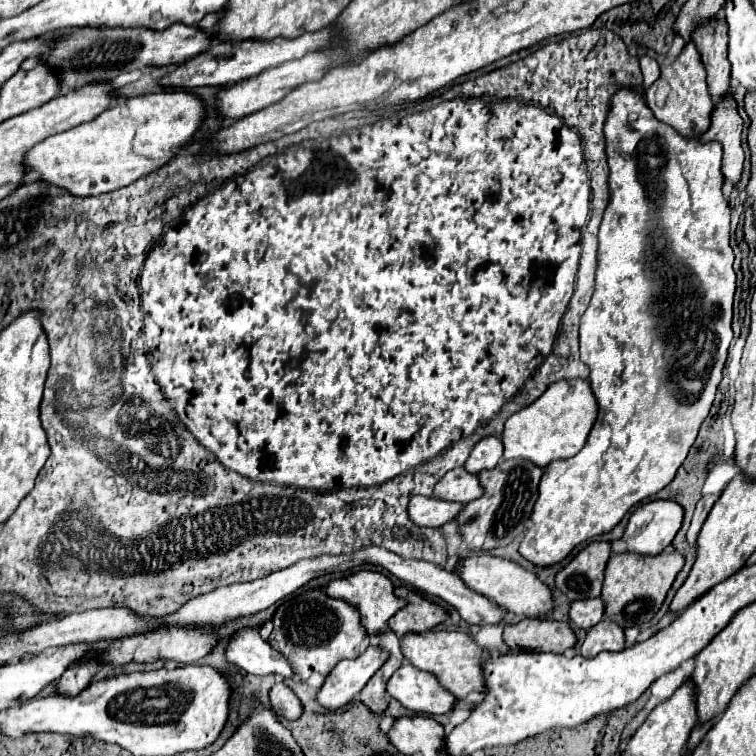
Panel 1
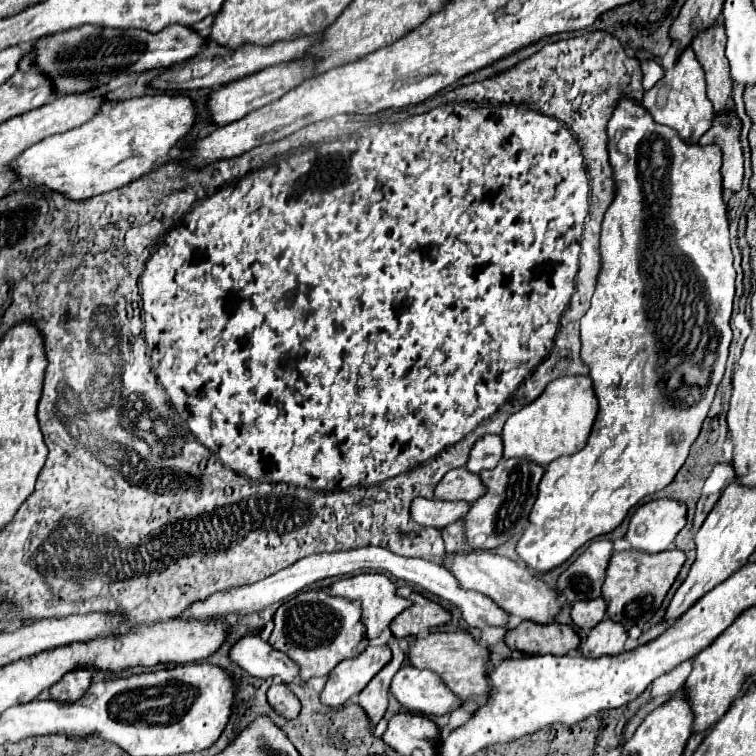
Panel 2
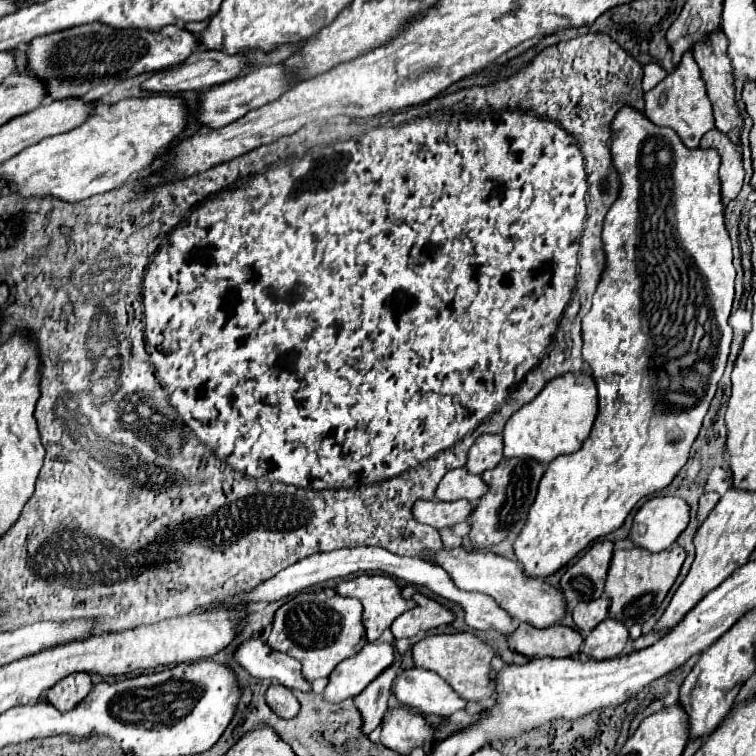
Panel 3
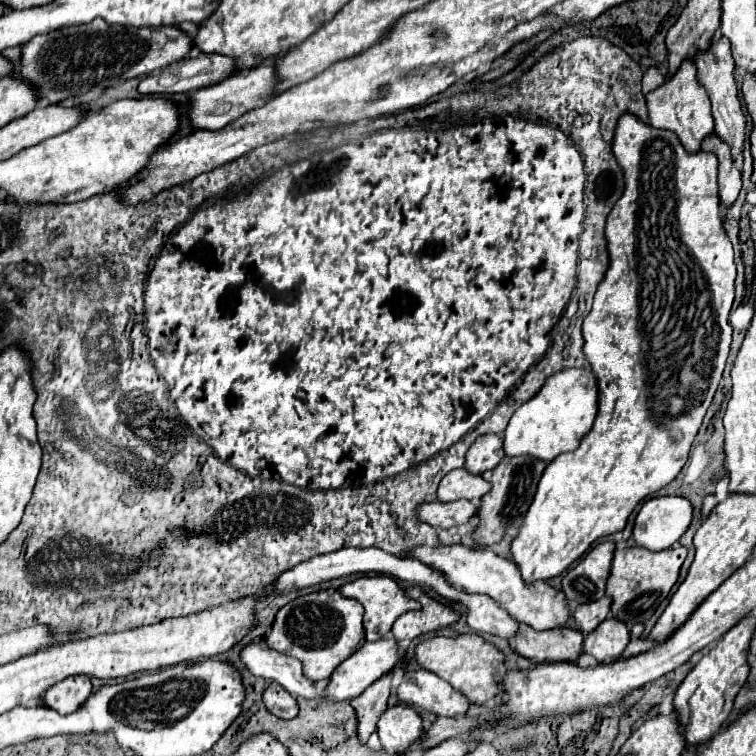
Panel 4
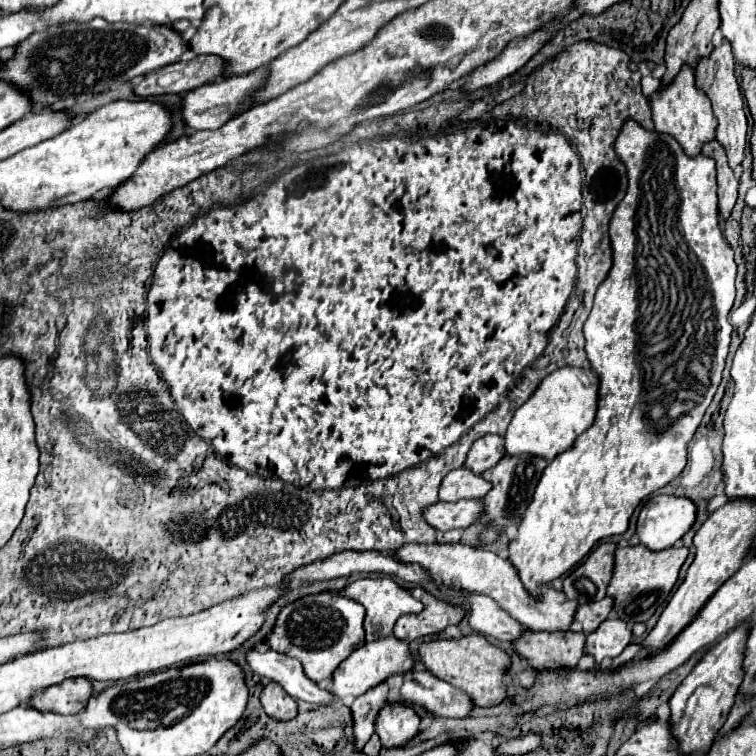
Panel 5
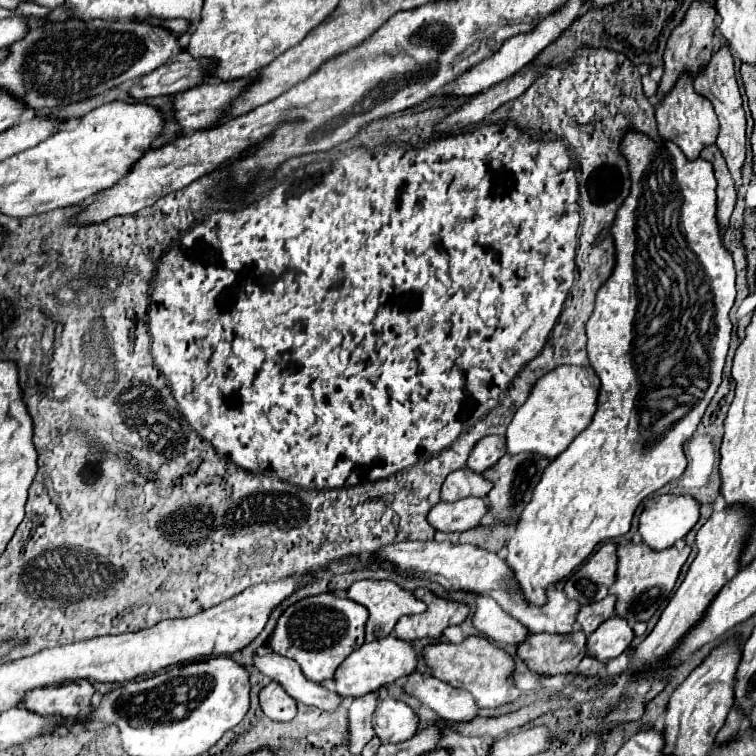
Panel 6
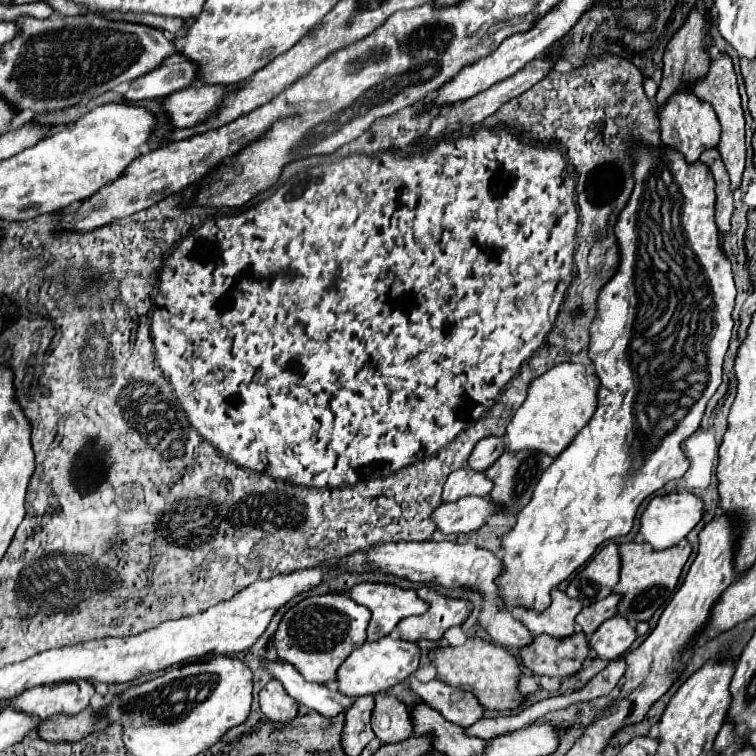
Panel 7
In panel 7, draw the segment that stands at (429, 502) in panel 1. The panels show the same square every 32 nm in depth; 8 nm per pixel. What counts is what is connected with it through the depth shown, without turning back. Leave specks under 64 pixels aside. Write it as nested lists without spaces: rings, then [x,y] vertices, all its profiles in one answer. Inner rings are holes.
[[[464,496],[458,502],[442,502],[432,512],[432,522],[444,534],[468,534],[484,526],[484,518],[494,514],[496,506],[488,498]]]

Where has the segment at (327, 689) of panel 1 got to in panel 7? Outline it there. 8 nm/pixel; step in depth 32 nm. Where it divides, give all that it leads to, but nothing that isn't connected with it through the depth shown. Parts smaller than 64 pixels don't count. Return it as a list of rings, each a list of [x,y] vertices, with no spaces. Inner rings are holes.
[[[384,636],[376,642],[366,642],[360,648],[356,648],[338,668],[336,682],[338,692],[350,698],[366,696],[366,694],[378,694],[382,690],[388,690],[390,686],[398,684],[400,680],[408,678],[412,672],[416,672],[420,662],[420,650],[416,642],[406,642],[398,636]]]

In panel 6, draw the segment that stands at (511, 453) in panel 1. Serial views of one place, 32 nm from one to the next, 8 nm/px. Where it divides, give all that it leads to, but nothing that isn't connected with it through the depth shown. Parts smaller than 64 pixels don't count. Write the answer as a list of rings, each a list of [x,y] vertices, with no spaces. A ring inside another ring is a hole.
[[[558,366],[556,370],[548,372],[544,380],[536,382],[528,400],[520,406],[508,426],[508,454],[536,452],[554,460],[560,452],[564,452],[564,448],[568,448],[576,434],[580,434],[592,422],[592,416],[596,412],[598,386],[598,376],[584,366]]]

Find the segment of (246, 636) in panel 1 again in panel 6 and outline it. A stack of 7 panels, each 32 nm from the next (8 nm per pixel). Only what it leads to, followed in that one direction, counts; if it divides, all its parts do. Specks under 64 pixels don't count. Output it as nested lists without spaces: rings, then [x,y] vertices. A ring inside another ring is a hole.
[[[270,652],[270,654],[264,654],[264,656],[254,654],[252,662],[254,662],[256,670],[260,670],[268,678],[280,682],[282,688],[298,702],[302,700],[304,704],[318,706],[320,710],[332,712],[332,710],[338,708],[338,704],[342,700],[336,692],[330,692],[316,682],[310,682],[300,672],[300,666],[294,660],[288,660],[286,656],[280,656],[276,652]]]

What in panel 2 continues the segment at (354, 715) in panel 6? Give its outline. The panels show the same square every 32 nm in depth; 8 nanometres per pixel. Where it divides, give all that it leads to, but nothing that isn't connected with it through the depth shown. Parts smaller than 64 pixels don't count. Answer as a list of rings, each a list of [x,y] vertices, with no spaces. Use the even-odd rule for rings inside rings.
[[[394,636],[386,644],[392,648],[392,660],[368,682],[368,686],[356,698],[356,702],[360,702],[360,706],[370,716],[372,724],[376,724],[386,714],[386,708],[388,708],[388,684],[390,684],[392,676],[396,674],[396,670],[402,666],[402,660],[404,660],[404,652],[400,650],[398,640]]]

